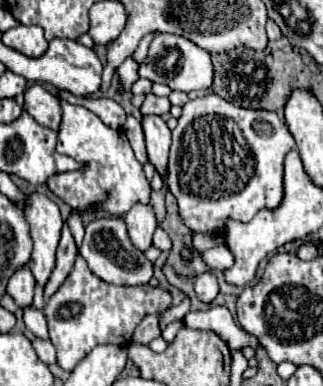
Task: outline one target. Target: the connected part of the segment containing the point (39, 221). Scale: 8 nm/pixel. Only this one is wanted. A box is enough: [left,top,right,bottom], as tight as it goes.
[22,193,64,285]

